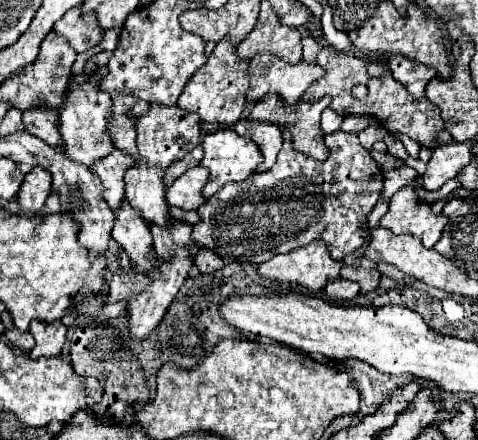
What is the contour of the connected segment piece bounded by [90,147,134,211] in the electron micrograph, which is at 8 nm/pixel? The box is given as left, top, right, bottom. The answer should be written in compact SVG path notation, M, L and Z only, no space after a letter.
M112 149L110 155L106 155L102 161L96 161L94 165L90 165L90 171L96 173L102 183L104 183L104 199L110 205L112 211L118 209L118 205L122 203L124 197L124 173L126 169L134 163L134 159L120 149Z

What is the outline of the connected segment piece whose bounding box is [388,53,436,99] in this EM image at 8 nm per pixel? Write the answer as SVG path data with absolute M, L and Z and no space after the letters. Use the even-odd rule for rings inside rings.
M400 53L392 55L388 59L390 63L390 69L392 69L392 75L398 83L402 83L408 93L416 99L424 97L424 89L428 85L428 81L432 77L436 77L436 71L424 63L418 63L418 61L412 61L408 57L402 57Z

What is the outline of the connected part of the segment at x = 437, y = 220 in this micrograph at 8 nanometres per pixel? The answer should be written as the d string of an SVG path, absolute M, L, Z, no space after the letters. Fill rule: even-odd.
M402 187L390 199L390 209L382 217L380 227L392 233L412 233L422 239L426 247L434 247L446 227L448 217L444 213L432 213L430 205L418 197L412 187Z

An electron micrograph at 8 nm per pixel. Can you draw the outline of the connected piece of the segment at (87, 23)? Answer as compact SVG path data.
M82 7L70 9L60 21L56 21L54 31L58 35L64 35L76 53L84 53L84 51L92 49L104 37L104 31L98 25L94 11L84 13Z

